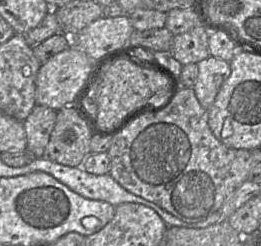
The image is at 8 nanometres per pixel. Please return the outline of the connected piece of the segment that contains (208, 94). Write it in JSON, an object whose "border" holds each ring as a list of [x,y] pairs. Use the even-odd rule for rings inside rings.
{"border":[[[212,55],[197,65],[198,76],[193,89],[200,104],[208,110],[223,82],[231,75],[231,66],[230,62]]]}

